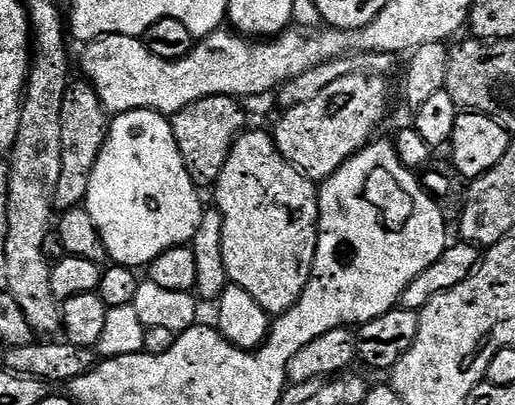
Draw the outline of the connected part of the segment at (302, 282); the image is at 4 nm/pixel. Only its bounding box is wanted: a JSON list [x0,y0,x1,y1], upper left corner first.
[214,129,320,317]

